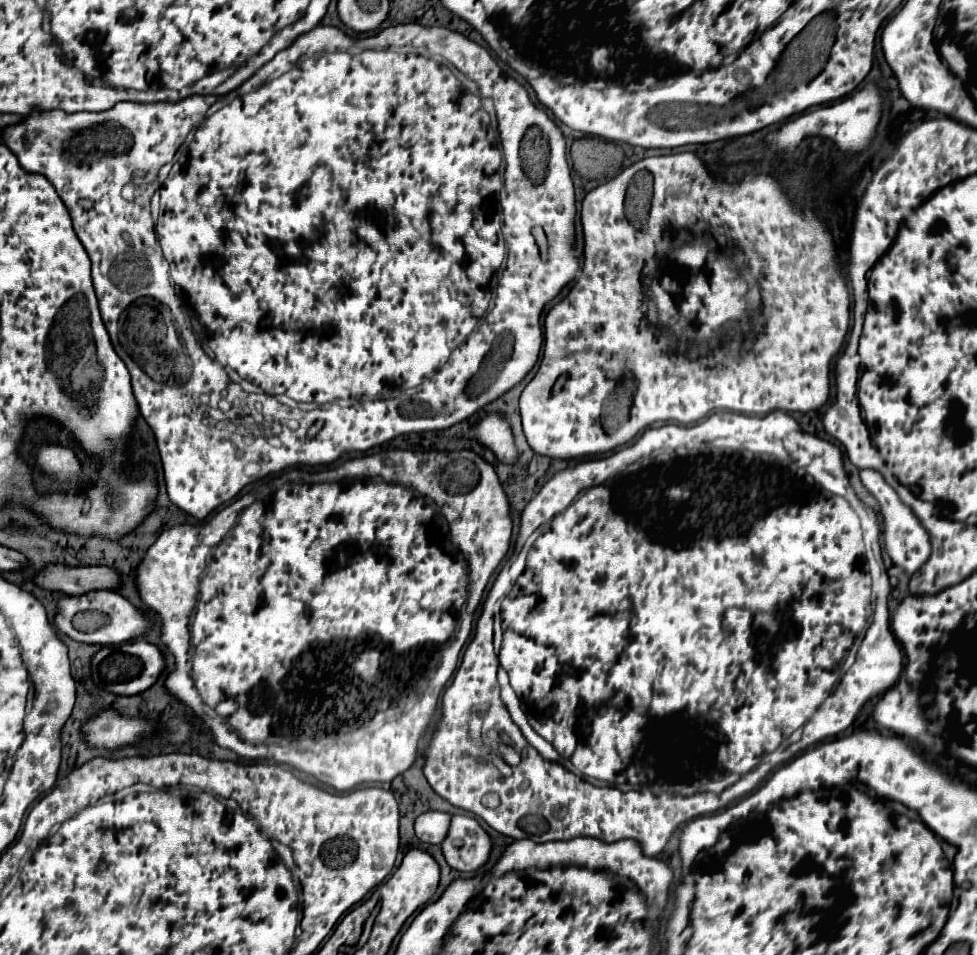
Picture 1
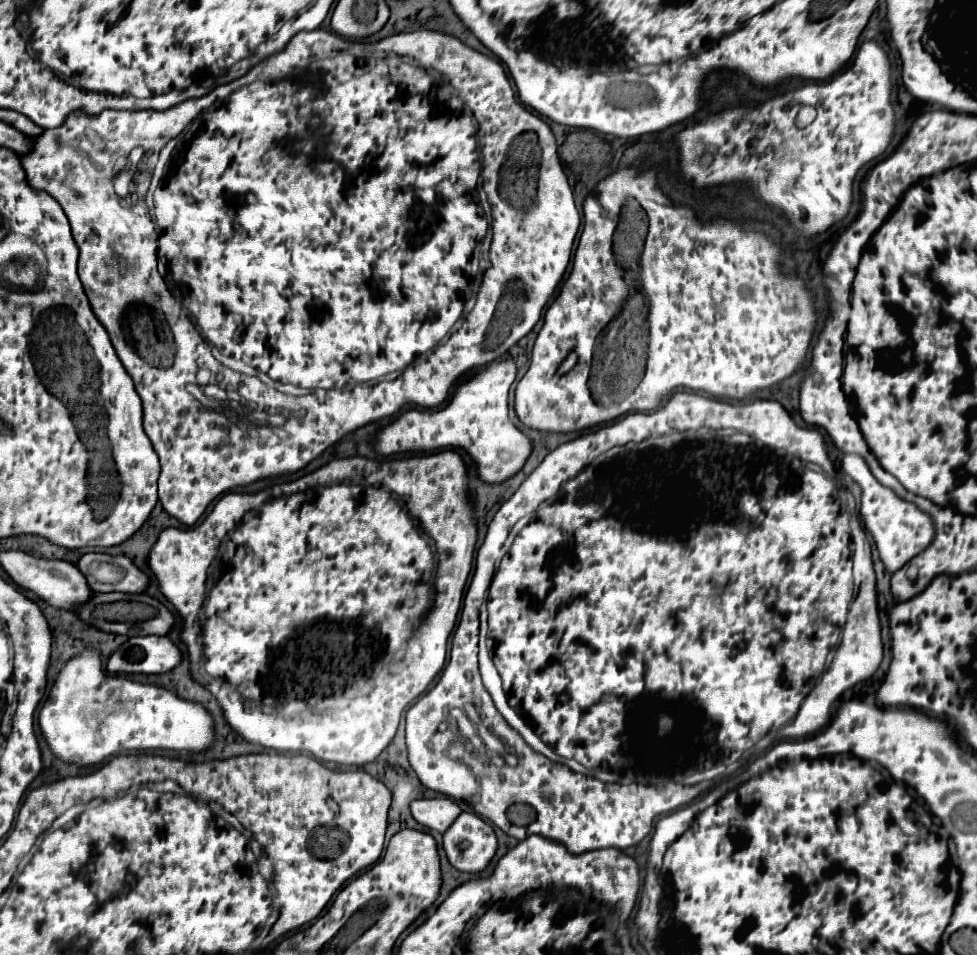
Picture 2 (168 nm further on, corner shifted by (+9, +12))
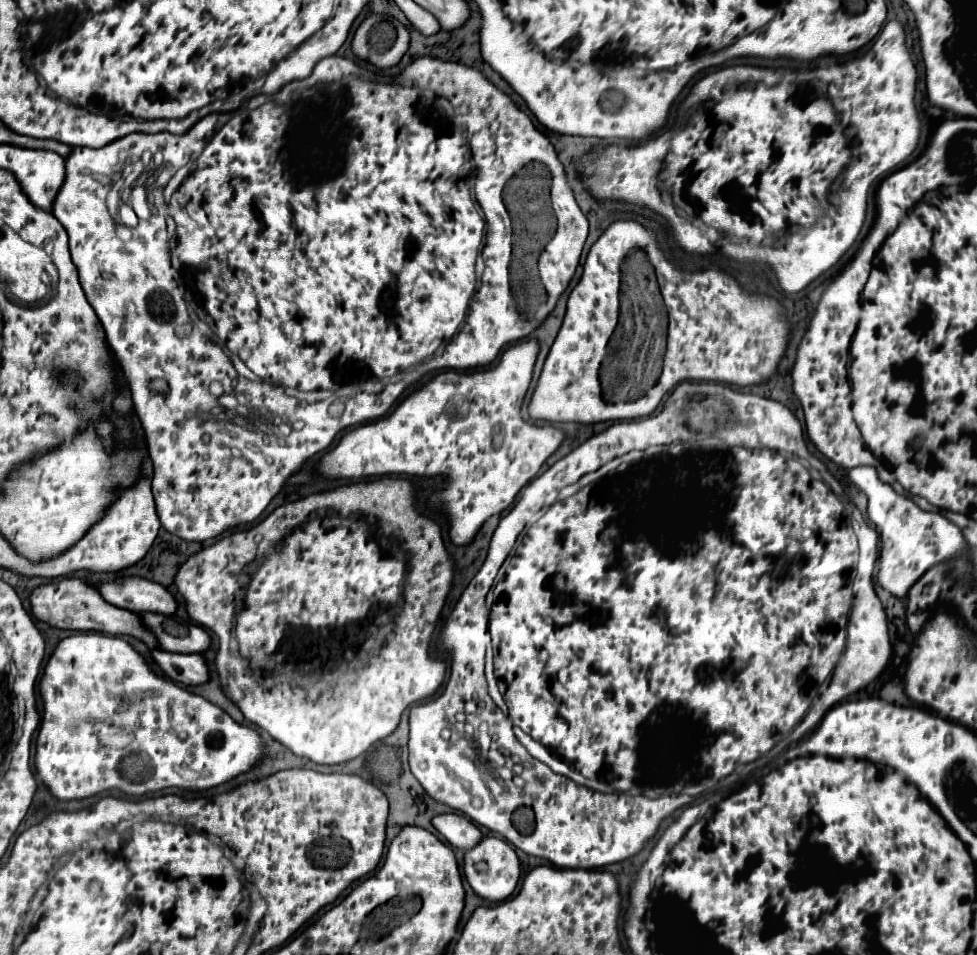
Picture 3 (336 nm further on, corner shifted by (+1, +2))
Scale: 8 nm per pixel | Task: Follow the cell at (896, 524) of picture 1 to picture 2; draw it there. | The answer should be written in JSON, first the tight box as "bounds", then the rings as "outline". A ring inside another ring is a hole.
{"bounds":[842,455,934,573],"outline":[[[844,455],[842,469],[862,487],[862,503],[860,503],[860,515],[864,521],[864,527],[870,531],[876,549],[880,553],[882,563],[886,565],[888,573],[898,571],[904,567],[914,555],[924,551],[932,537],[934,537],[934,525],[928,515],[924,515],[916,505],[900,499],[894,491],[880,485],[876,477],[870,473],[866,461],[860,455]]]}

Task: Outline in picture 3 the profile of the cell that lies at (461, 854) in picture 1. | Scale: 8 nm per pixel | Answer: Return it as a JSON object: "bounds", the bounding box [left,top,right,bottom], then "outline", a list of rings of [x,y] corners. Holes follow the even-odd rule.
{"bounds":[464,837,522,903],"outline":[[[484,837],[474,849],[466,851],[464,855],[464,875],[470,887],[474,889],[478,897],[492,901],[492,903],[506,901],[514,893],[520,881],[520,873],[522,871],[520,871],[520,861],[518,861],[516,851],[498,837]]]}

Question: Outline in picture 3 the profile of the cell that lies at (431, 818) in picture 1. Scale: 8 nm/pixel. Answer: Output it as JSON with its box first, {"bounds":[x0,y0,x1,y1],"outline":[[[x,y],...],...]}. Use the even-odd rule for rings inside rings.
{"bounds":[432,813,484,851],"outline":[[[446,813],[446,815],[436,815],[432,819],[432,825],[436,831],[452,845],[462,851],[468,851],[480,843],[484,837],[482,831],[464,815],[458,813]]]}

